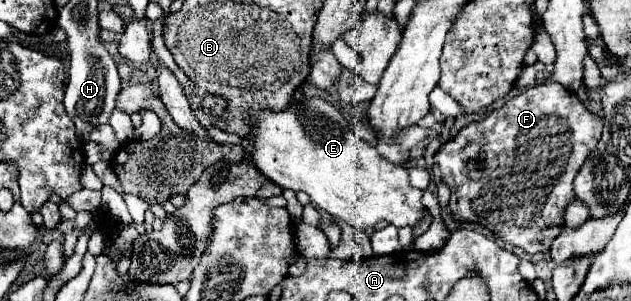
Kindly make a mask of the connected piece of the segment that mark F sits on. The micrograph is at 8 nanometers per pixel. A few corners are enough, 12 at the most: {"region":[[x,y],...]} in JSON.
{"region":[[555,82],[435,156],[455,220],[547,254],[603,118]]}

